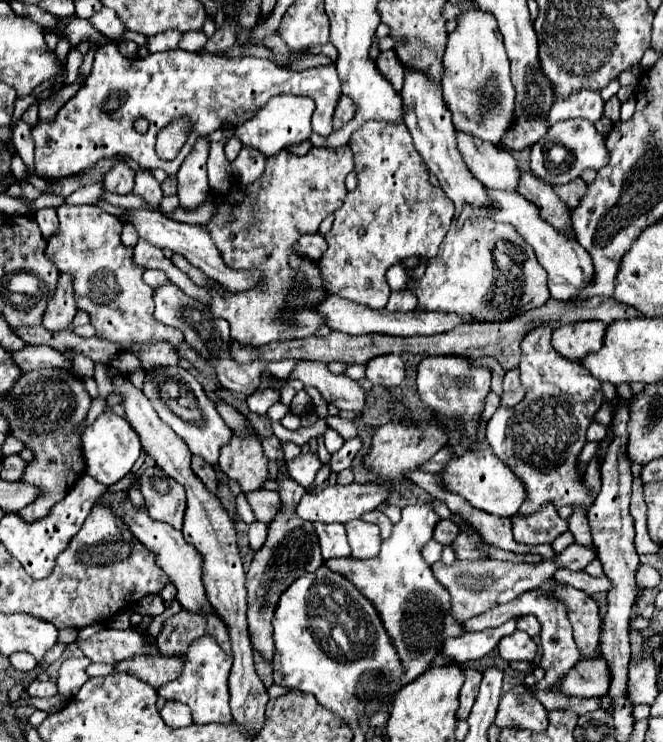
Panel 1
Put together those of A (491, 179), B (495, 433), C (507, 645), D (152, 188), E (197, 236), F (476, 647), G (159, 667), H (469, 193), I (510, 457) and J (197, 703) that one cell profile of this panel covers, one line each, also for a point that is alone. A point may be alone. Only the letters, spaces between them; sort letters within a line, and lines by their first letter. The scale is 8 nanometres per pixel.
A
B I
C
D
E
F
G
H
J

